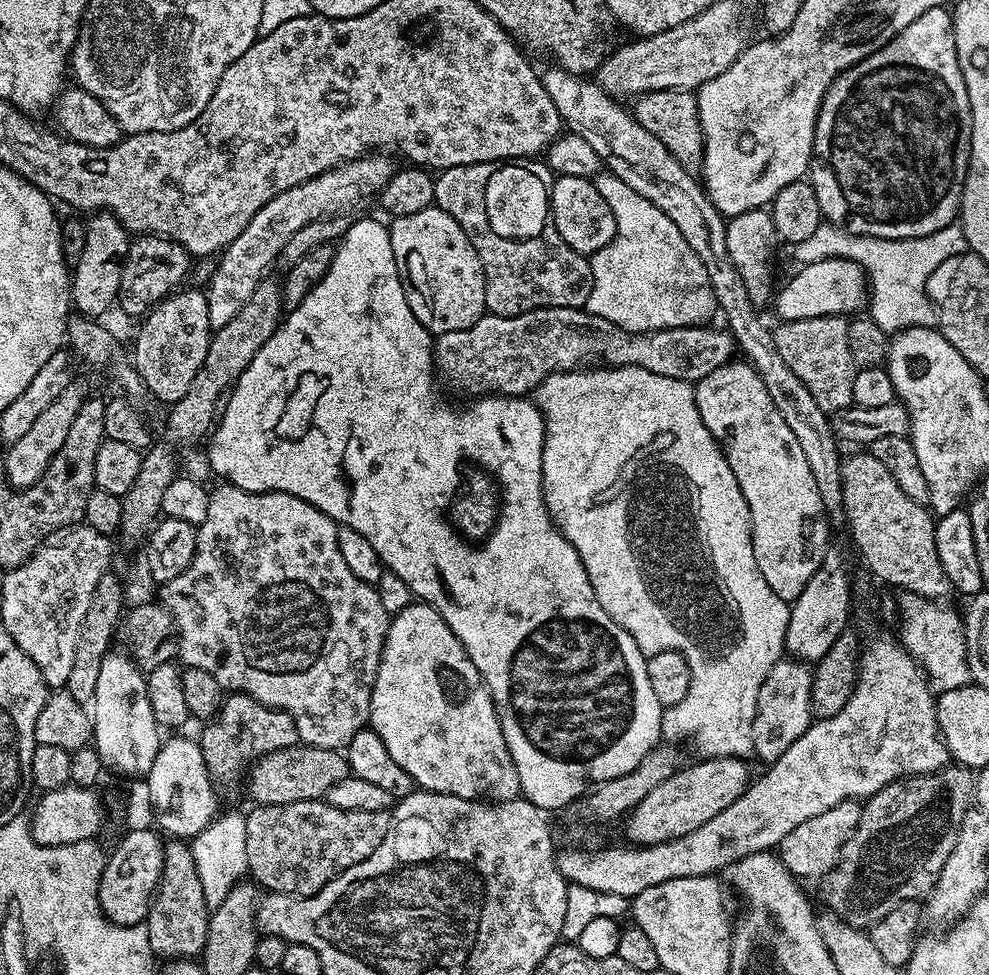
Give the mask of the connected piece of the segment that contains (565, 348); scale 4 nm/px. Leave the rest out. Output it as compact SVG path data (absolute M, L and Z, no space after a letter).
M539 308L538 310L530 310L522 314L514 314L513 316L494 316L486 314L478 322L474 322L474 326L470 326L466 330L454 330L447 332L441 336L436 336L434 340L434 368L438 373L439 379L444 380L452 388L457 388L460 392L476 392L472 394L499 394L502 396L522 396L527 397L529 394L535 393L536 388L550 374L555 372L571 372L579 369L581 366L591 365L593 362L603 362L605 365L620 368L624 364L636 364L640 368L650 370L654 374L662 374L662 378L678 378L695 382L706 378L706 374L714 374L714 370L718 370L723 364L733 363L734 357L737 355L738 347L735 338L728 330L723 327L708 328L712 326L693 326L690 328L663 328L657 332L637 332L635 334L622 330L617 324L606 322L606 318L594 315L584 308Z

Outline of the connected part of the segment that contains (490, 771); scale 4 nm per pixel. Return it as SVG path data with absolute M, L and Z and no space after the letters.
M413 602L388 621L381 662L374 678L368 724L382 738L390 758L406 770L413 785L426 792L454 794L467 800L515 800L521 795L518 770L510 758L490 690L466 654L462 642L446 626L442 614L423 602Z

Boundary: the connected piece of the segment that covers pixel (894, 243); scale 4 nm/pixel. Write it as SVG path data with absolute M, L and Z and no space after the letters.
M822 222L806 242L798 242L794 246L797 265L803 266L810 262L822 262L827 256L834 258L846 258L850 262L858 262L862 266L865 276L868 277L870 289L870 315L882 330L889 334L895 334L907 328L936 328L938 324L938 308L928 297L928 279L943 266L944 263L955 261L956 257L963 256L969 251L966 242L964 227L959 222L953 222L942 226L942 230L934 230L934 234L926 234L922 238L902 238L891 240L890 238L878 238L877 236L859 236L848 232L844 228L835 228L833 224Z

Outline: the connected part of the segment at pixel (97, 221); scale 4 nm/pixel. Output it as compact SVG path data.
M104 210L93 215L87 221L86 250L82 250L82 258L74 266L72 282L72 302L75 311L81 316L100 318L108 307L117 303L122 282L122 266L124 255L128 253L130 233L121 224L117 216Z

